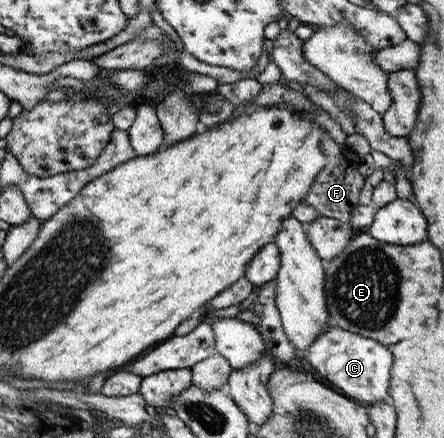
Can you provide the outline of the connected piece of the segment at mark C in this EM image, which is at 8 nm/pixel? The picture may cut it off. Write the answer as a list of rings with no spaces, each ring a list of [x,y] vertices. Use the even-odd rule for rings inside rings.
[[[329,322],[309,344],[306,358],[315,369],[315,374],[320,374],[331,386],[335,386],[343,397],[362,405],[389,402],[391,352],[383,344],[347,332]]]

